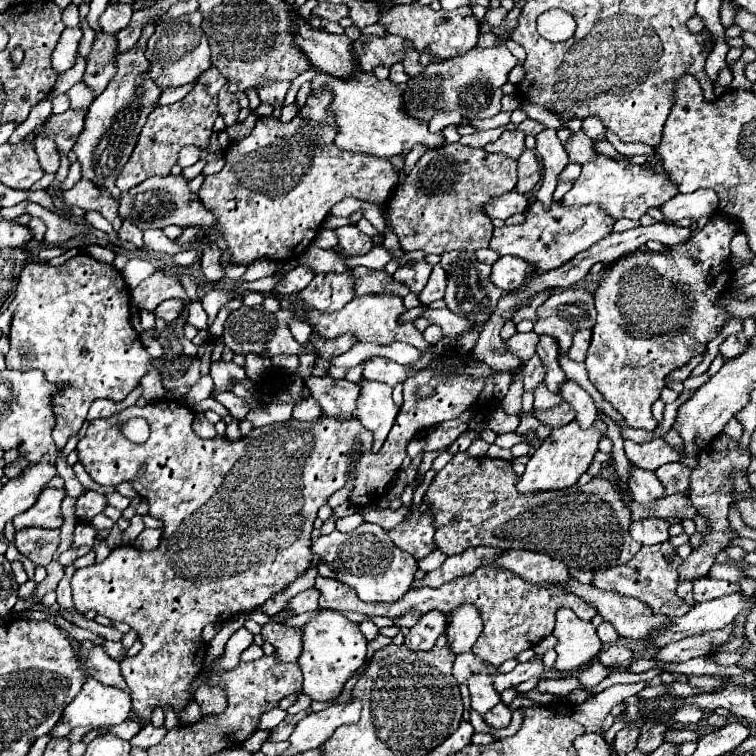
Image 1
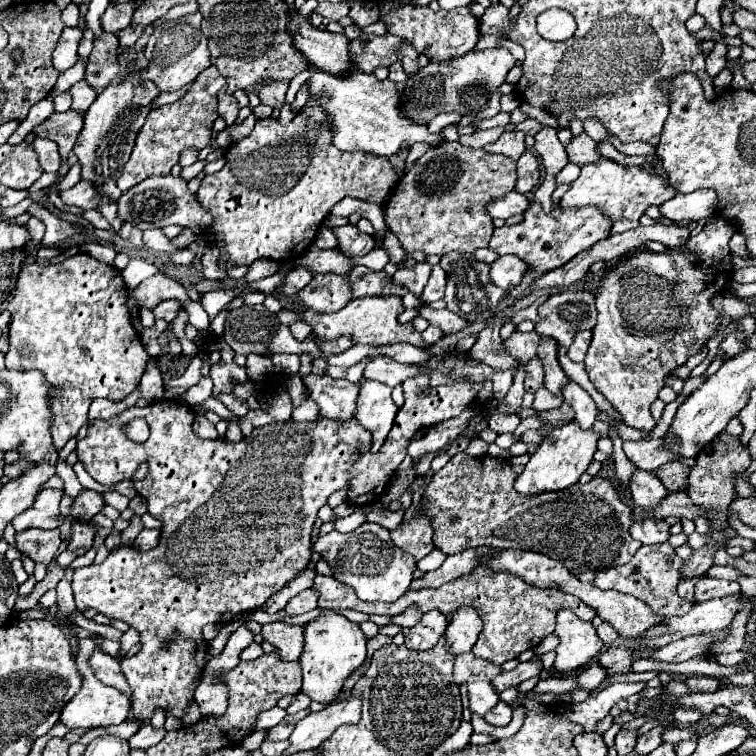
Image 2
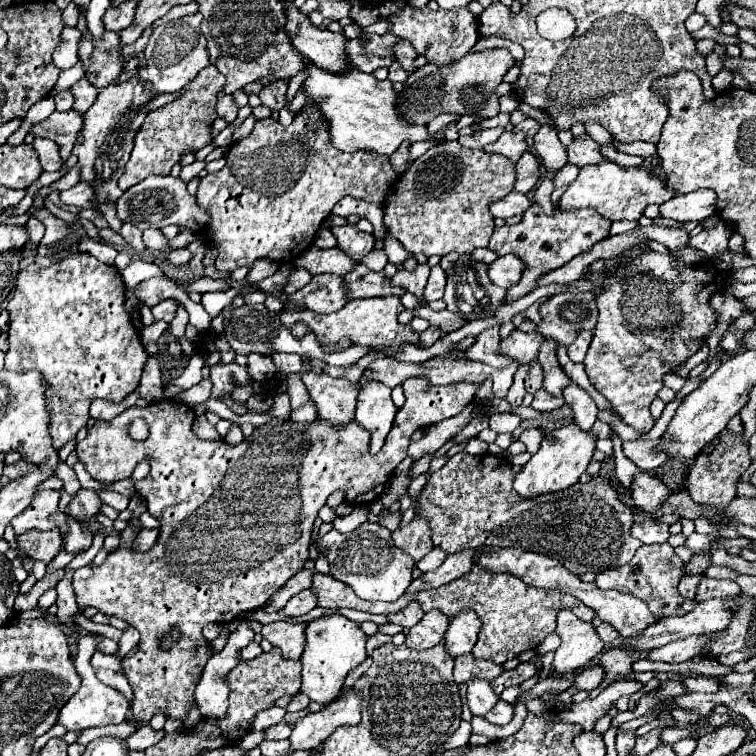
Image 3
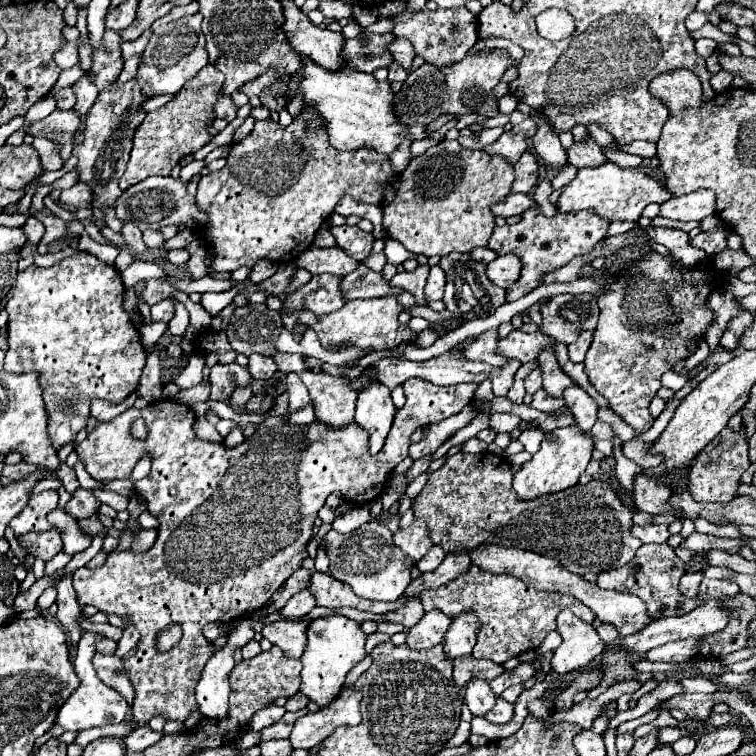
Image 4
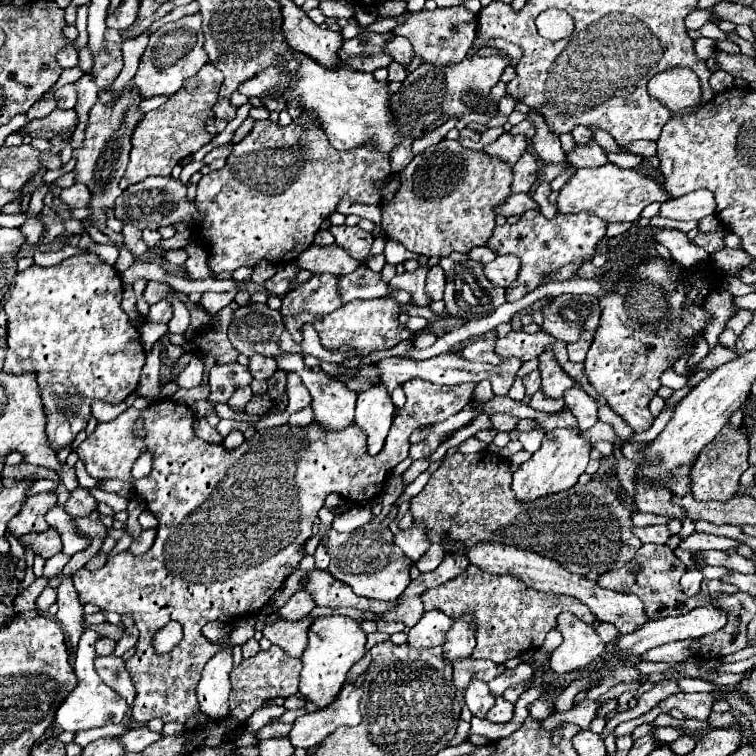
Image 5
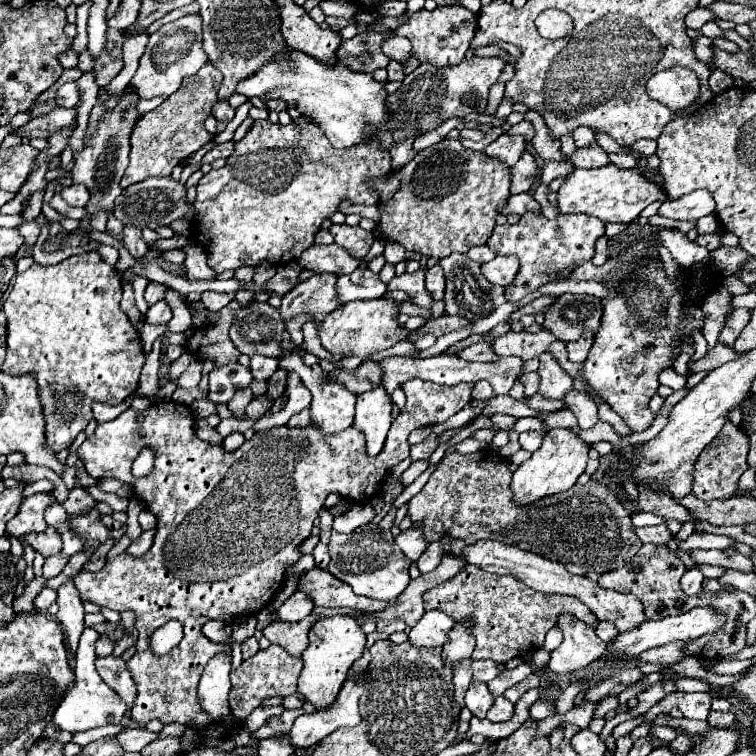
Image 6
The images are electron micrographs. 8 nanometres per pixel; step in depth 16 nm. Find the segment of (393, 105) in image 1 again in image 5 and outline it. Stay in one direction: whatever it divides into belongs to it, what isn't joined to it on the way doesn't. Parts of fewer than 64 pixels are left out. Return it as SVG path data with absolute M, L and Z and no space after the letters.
M292 52L296 60L296 70L290 72L288 64L270 64L250 80L238 86L238 92L252 96L270 96L282 98L286 104L298 102L300 112L310 114L320 122L320 128L326 132L330 144L338 150L348 150L360 144L376 144L382 152L390 152L400 140L394 138L398 132L396 126L390 126L392 114L388 110L388 90L386 82L376 82L372 74L352 72L346 64L338 64L336 68L326 68L320 62L304 56L302 52Z

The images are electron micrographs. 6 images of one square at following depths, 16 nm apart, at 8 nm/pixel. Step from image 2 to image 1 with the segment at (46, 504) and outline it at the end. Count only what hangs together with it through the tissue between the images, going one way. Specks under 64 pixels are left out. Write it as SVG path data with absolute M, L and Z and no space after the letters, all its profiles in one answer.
M64 488L42 490L36 504L12 520L14 528L18 532L24 528L32 528L32 526L36 526L36 528L60 528L62 526L60 502L64 496L66 496Z

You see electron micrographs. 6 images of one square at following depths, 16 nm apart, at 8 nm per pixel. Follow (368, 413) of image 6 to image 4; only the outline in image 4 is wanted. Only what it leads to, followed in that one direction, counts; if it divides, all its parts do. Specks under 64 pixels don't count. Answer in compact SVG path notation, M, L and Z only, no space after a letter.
M370 384L358 394L354 422L368 432L368 452L374 456L382 450L386 434L392 426L396 406L392 404L390 390L382 384Z

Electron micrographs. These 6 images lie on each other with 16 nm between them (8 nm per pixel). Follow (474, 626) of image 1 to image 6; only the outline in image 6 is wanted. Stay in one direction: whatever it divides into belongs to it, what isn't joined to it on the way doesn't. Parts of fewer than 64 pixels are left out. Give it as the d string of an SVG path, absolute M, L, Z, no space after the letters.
M456 622L452 632L448 634L448 644L442 650L442 660L444 664L454 666L460 660L468 660L474 650L474 638L464 622Z

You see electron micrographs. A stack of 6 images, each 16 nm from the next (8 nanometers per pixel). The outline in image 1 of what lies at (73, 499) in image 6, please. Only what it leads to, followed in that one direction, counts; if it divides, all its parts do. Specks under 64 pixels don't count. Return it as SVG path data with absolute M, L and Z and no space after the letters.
M94 490L84 492L80 498L76 498L76 506L74 506L74 516L80 522L90 522L90 518L94 518L96 514L100 514L106 508L106 498Z

